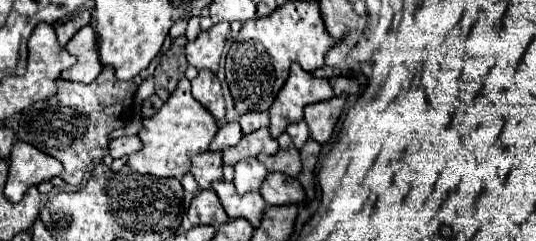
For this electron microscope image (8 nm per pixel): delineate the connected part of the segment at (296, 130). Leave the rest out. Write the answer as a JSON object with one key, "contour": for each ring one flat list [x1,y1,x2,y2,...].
{"contour":[[298,121,298,123,288,125,286,133,292,137,292,141,294,141,294,145,296,145,298,149,302,149,302,147,304,147,304,141,310,139,310,129,308,129,306,121]]}

